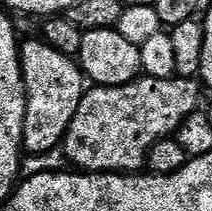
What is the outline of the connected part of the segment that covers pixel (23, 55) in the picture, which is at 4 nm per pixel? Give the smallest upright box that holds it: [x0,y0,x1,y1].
[18,38,84,154]

